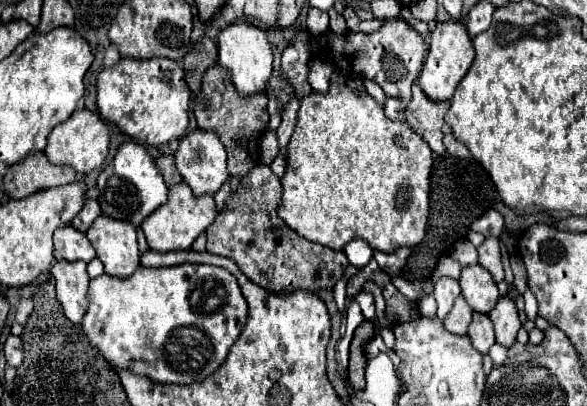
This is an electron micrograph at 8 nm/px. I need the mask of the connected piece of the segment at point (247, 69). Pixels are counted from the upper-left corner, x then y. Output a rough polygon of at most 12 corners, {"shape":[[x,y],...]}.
{"shape":[[250,22],[218,36],[240,98],[266,94],[272,48]]}

